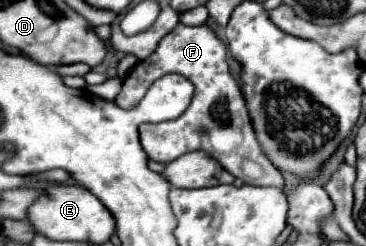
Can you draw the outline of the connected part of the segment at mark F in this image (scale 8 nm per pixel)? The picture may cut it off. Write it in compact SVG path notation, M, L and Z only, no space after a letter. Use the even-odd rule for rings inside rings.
M179 24L175 26L157 46L157 50L133 66L133 70L123 78L123 88L119 96L115 98L115 104L121 108L133 108L137 100L143 98L147 88L161 76L165 74L183 74L195 84L195 96L191 106L183 112L181 118L169 120L169 122L159 122L159 124L141 124L139 136L143 138L143 150L147 156L155 162L169 164L175 158L191 152L191 150L205 150L213 158L217 158L223 168L227 168L233 174L239 174L239 162L247 160L249 156L263 154L261 144L255 138L253 124L249 120L247 108L243 94L239 90L237 80L229 72L227 64L227 48L225 44L217 38L215 30L209 26L185 26ZM231 113L229 124L218 124L215 118L227 116ZM255 150L255 152L253 152ZM231 152L231 154L229 154Z

